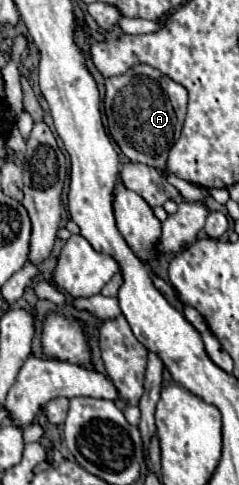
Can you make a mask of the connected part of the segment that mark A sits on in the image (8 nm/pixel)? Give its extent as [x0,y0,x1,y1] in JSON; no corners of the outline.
[105,64,187,170]

